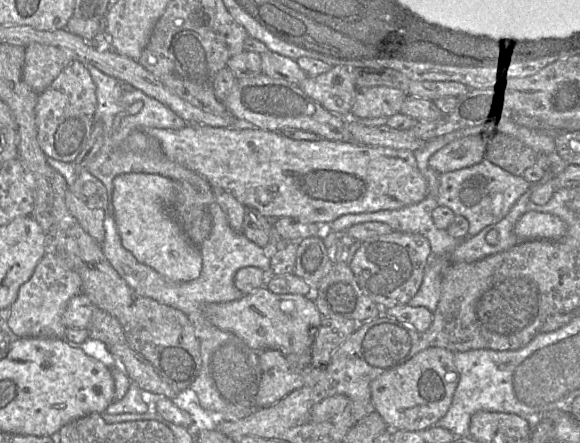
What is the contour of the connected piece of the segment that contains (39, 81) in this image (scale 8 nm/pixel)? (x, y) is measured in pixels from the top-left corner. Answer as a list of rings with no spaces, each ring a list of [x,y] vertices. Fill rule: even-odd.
[[[33,42],[25,46],[24,81],[38,94],[48,88],[60,72],[74,61],[71,50]]]

